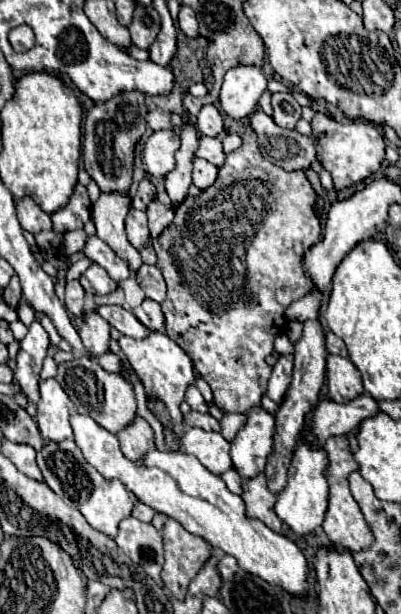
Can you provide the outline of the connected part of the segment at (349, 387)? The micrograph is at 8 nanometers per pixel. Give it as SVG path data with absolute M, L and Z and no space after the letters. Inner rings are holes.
M328 356L326 364L326 384L328 394L334 402L350 402L364 392L360 372L348 358Z

